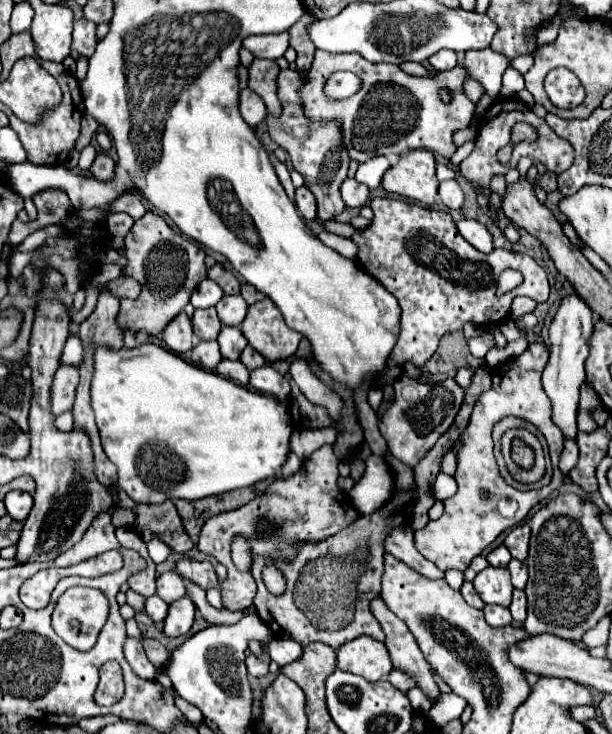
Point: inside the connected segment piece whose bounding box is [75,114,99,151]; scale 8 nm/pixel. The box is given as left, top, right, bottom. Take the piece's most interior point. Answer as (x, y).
(89, 125)

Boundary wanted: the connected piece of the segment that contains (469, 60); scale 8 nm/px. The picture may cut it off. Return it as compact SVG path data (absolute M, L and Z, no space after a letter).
M490 47L464 53L464 67L468 69L468 75L474 77L476 81L480 81L486 89L486 95L476 105L476 115L482 115L488 109L488 105L492 103L492 99L500 93L502 75L508 69L508 65L510 65L510 61L506 59L506 55L500 55L500 53L492 51Z

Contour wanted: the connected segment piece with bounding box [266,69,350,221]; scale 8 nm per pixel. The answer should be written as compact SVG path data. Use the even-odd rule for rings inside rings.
M296 69L280 71L278 93L280 93L280 101L282 101L284 111L282 111L280 119L274 119L272 115L268 115L266 125L270 129L270 137L282 149L288 151L294 169L304 177L306 187L296 189L298 213L308 221L314 219L316 217L316 201L318 201L318 217L320 219L334 219L346 207L340 197L340 185L346 179L350 157L348 157L348 151L342 143L340 123L312 123L304 115L304 109L300 107L300 87L304 85L304 79L306 77L300 75Z

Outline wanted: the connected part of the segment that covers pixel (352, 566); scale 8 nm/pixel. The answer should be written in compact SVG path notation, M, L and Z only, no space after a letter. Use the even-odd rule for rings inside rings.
M384 453L386 463L390 465L394 473L394 493L392 499L372 515L358 517L356 523L348 525L344 531L320 541L320 543L296 543L296 559L288 563L288 559L282 561L280 571L288 579L286 593L282 597L274 597L264 581L262 581L262 567L270 565L270 559L264 555L254 557L252 563L252 577L256 579L258 593L254 599L254 607L260 615L260 619L272 629L272 619L278 623L280 631L290 633L294 641L300 645L308 645L314 641L322 641L330 645L332 649L338 649L346 641L352 641L360 635L370 635L378 641L384 641L384 633L380 629L380 623L370 611L370 601L380 595L380 579L384 573L384 539L390 535L392 527L396 525L408 525L410 521L410 509L414 507L418 499L418 489L414 481L414 469L406 463L400 463L390 453ZM338 587L356 587L356 591L350 589L338 589ZM346 593L356 593L354 597L354 619L346 619ZM348 621L348 625L346 625Z

